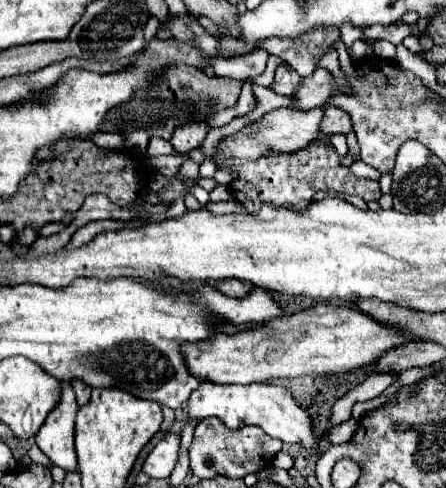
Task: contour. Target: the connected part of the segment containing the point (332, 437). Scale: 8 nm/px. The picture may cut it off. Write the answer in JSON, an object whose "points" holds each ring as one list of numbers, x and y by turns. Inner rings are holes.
{"points":[[354,418,342,422,340,426,334,426,328,434,326,434,326,440,330,444,338,444,338,442,348,442,352,436,354,436,354,430,358,428,358,422]]}

